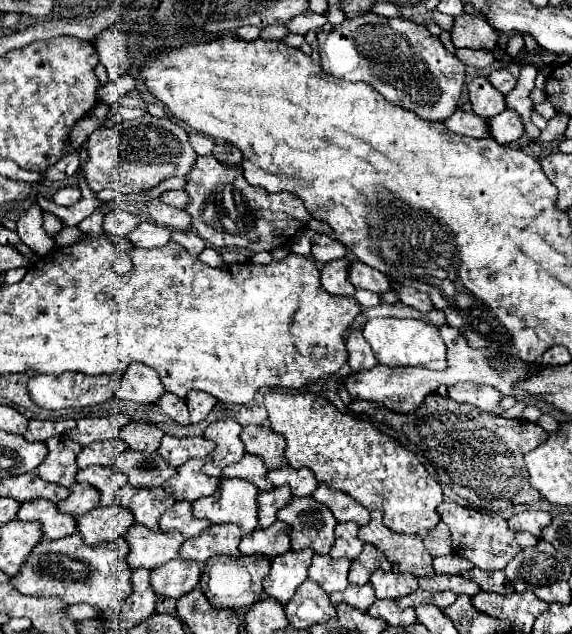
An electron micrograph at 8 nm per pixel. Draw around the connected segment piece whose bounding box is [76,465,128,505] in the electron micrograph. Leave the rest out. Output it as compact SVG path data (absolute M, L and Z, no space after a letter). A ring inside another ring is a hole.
M86 467L78 471L76 475L78 483L90 483L100 491L100 505L112 505L116 489L124 487L128 483L128 477L124 473L112 469L112 467Z

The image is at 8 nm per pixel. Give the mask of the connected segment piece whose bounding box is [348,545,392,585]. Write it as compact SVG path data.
M364 545L360 557L354 559L352 565L350 565L348 581L350 581L352 585L364 585L364 583L368 583L370 575L372 575L376 569L390 571L392 565L386 561L386 557L384 557L376 547Z

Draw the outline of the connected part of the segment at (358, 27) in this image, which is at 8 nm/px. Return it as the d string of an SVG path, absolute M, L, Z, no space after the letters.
M366 13L346 19L330 33L320 33L318 51L326 73L342 81L364 81L390 103L410 109L428 121L444 121L456 109L464 83L464 65L424 25Z

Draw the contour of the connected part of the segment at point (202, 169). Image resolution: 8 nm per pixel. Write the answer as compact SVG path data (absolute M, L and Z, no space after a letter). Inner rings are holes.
M198 157L196 167L188 175L184 187L190 195L188 213L192 215L192 229L212 247L238 247L248 251L272 251L288 245L290 239L306 227L312 215L294 193L272 195L266 189L252 187L242 175L242 167L226 167L216 157Z

